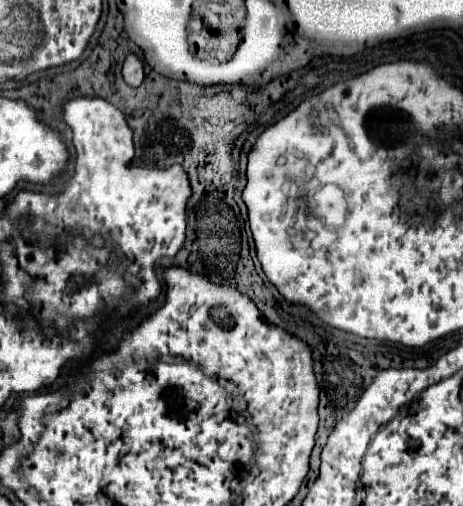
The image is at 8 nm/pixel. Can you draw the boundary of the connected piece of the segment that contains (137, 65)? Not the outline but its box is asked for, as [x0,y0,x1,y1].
[122,54,144,88]

